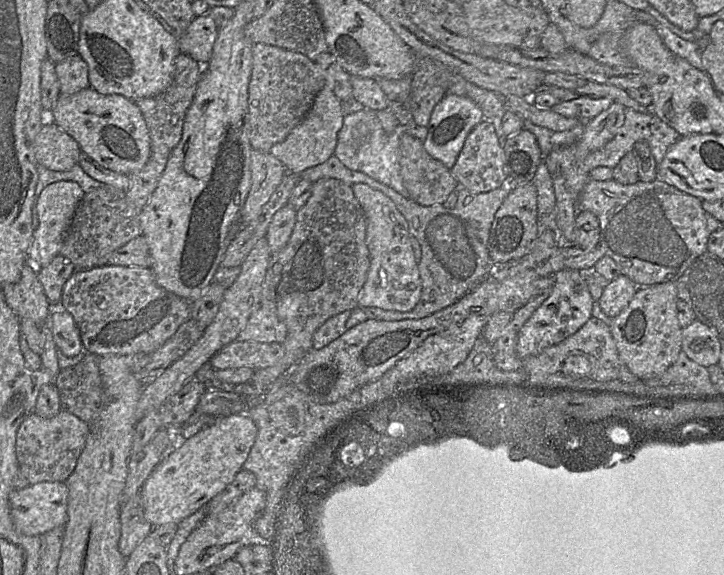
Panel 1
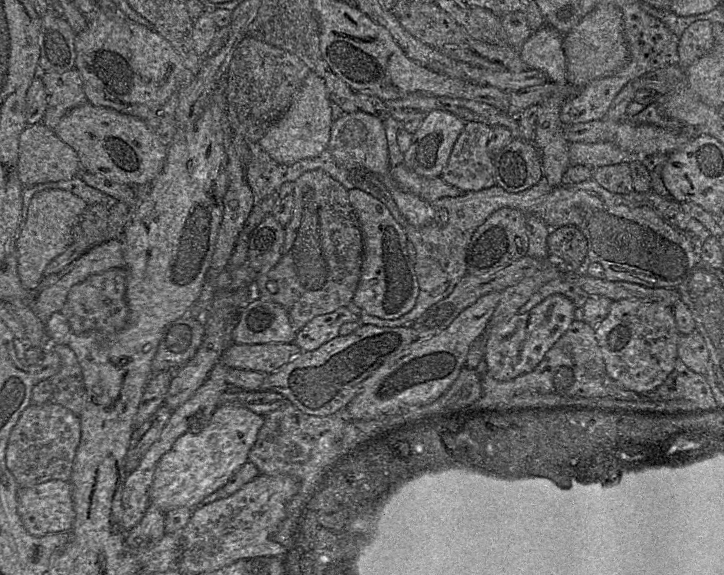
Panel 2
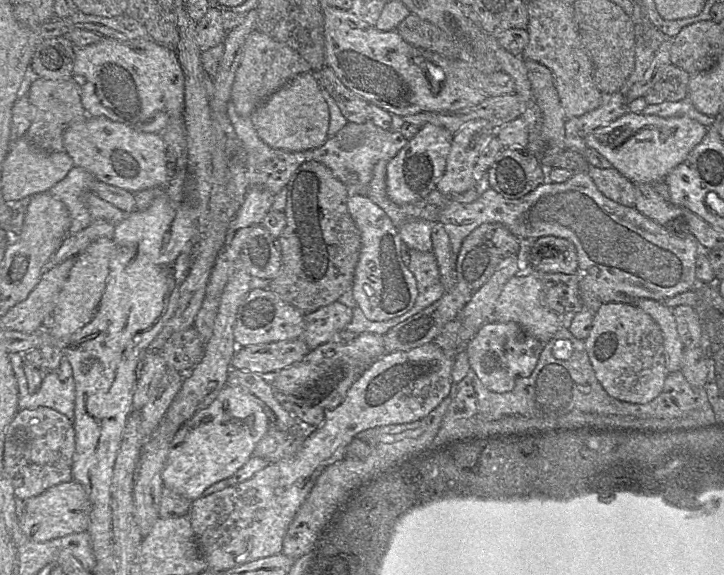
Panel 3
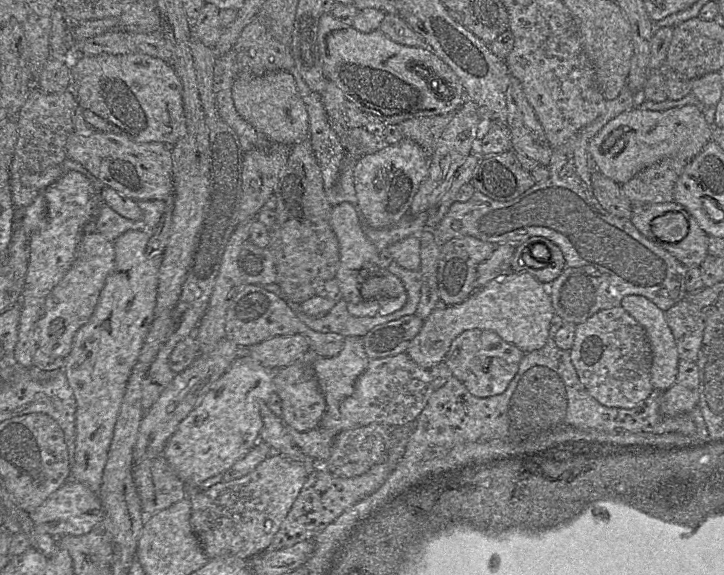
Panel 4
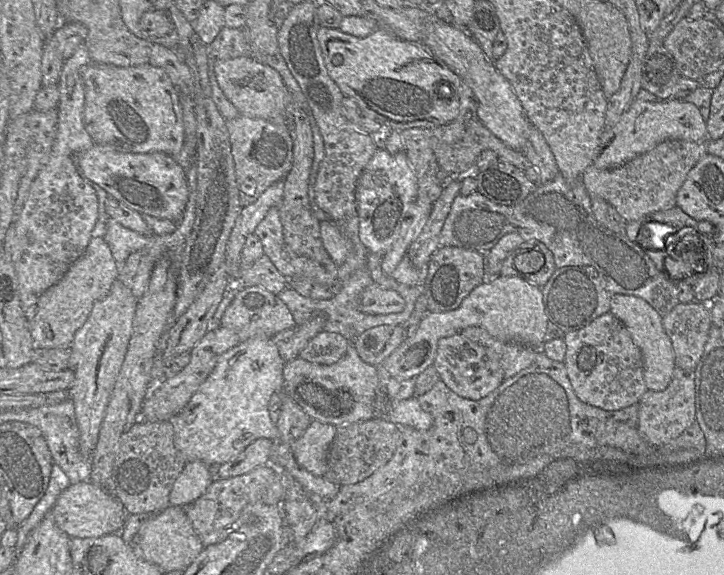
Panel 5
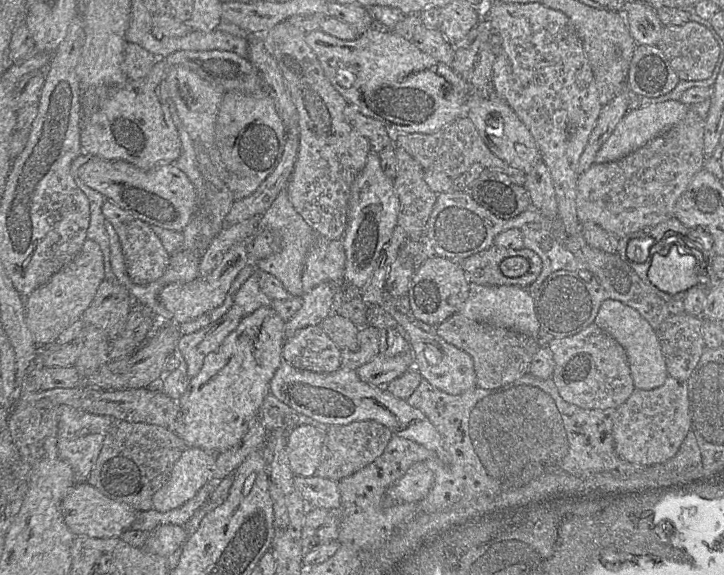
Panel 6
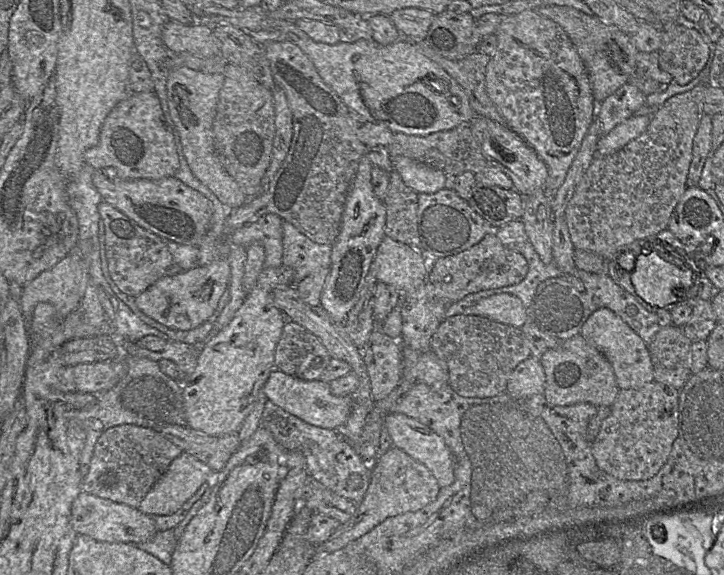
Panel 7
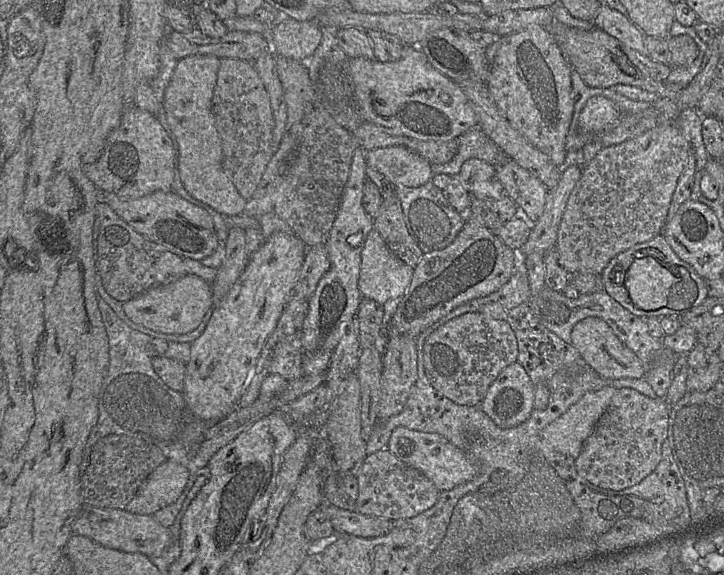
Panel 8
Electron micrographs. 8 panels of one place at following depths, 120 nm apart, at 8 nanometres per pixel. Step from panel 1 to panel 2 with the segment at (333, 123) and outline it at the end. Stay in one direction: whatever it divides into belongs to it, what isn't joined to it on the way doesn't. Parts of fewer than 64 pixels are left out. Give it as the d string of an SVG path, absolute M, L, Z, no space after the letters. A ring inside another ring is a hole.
M312 71L295 93L287 111L259 140L259 146L274 161L284 165L319 156L330 140L333 123L330 101L324 80Z

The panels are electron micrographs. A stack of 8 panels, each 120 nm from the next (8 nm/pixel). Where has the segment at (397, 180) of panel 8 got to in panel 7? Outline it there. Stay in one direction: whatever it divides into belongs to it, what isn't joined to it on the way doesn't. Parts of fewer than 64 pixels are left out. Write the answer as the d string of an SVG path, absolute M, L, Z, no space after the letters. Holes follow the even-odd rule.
M405 156L391 158L404 184L416 193L433 194L445 188L446 175L431 166Z

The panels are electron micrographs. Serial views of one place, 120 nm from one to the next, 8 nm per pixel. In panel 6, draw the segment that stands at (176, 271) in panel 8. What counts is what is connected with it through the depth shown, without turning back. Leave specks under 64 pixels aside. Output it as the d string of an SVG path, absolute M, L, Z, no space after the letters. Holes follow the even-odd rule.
M110 200L103 203L102 213L105 219L112 224L119 237L126 271L132 282L143 285L162 276L170 263L171 255L167 253L162 242L151 230L150 226Z

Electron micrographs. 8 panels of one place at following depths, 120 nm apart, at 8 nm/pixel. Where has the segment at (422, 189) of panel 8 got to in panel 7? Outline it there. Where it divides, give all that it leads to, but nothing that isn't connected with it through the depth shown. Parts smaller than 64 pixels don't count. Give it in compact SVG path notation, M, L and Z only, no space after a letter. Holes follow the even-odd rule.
M446 188L433 194L418 194L416 225L421 254L425 259L431 260L431 265L438 258L471 248L497 229L482 218L467 200L461 198L454 190Z

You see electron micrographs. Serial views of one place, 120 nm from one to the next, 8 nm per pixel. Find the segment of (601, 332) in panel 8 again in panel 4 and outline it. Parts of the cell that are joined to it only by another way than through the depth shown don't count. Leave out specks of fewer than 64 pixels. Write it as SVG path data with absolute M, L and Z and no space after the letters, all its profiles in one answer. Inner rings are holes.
M642 295L625 296L620 306L644 328L652 351L651 383L664 392L674 384L680 361L665 312Z

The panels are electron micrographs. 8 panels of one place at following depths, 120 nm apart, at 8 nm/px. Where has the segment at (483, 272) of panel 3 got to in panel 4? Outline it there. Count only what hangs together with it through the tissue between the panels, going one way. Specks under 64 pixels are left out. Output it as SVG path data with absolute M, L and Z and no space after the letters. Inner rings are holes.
M471 236L454 238L441 245L437 270L438 295L441 305L456 305L466 300L475 290L478 266L487 260L497 245Z

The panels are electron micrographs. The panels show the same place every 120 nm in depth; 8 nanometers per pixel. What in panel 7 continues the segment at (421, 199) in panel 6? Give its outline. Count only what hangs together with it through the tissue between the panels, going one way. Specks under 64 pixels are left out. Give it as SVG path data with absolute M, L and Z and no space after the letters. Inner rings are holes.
M394 169L390 172L383 202L386 207L385 234L421 252L416 225L418 193L407 187Z

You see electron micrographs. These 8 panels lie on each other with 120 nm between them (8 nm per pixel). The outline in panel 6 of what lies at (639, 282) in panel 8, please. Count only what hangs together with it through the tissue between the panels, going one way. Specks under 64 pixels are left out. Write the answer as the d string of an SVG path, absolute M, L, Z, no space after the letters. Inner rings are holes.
M665 248L665 254L651 255L651 264L648 270L648 281L660 291L675 297L694 287L698 281L698 268L696 259L682 251L673 253L672 248Z

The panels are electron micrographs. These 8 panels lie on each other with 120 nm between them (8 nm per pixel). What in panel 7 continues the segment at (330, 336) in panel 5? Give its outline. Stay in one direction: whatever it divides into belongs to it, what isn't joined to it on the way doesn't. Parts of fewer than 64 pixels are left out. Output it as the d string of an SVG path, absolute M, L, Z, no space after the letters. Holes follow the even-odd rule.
M286 320L275 349L274 368L302 380L320 380L331 359L317 336Z

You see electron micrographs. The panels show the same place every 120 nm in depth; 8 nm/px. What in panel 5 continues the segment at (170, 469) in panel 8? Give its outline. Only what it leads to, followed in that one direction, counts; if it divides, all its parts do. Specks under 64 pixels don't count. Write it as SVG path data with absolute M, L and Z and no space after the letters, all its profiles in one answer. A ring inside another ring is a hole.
M186 462L170 492L170 506L187 507L206 492L212 481L211 467L205 462Z

